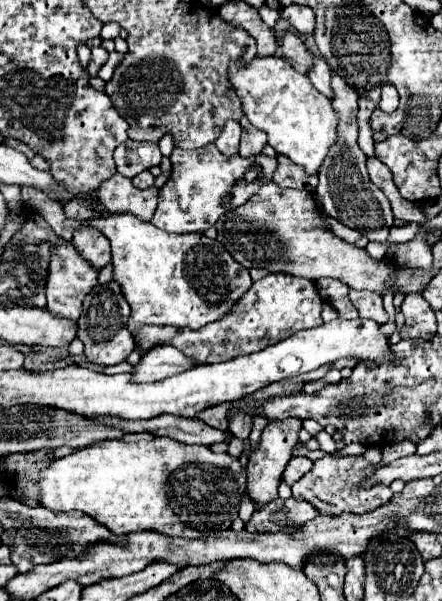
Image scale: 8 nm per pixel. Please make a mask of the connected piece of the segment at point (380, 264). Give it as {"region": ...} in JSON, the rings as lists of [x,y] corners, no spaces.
{"region":[[[275,183],[263,185],[247,203],[227,213],[225,227],[217,240],[237,257],[237,261],[251,269],[263,267],[269,273],[283,271],[305,279],[335,277],[351,289],[385,291],[385,281],[391,277],[389,261],[375,261],[365,249],[349,245],[335,237],[321,221],[321,209],[315,197],[299,189],[283,189]]]}

